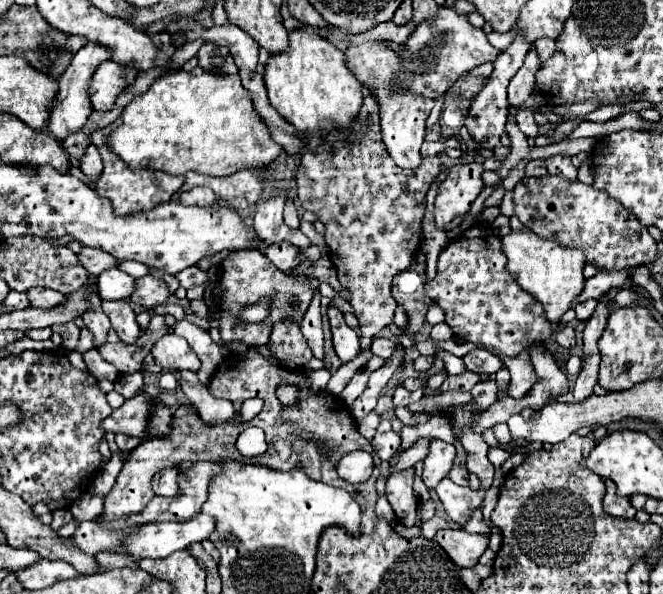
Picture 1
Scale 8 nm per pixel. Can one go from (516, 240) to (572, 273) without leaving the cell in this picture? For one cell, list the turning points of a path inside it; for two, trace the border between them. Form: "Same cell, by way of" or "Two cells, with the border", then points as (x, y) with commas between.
Same cell, by way of (550, 259)

